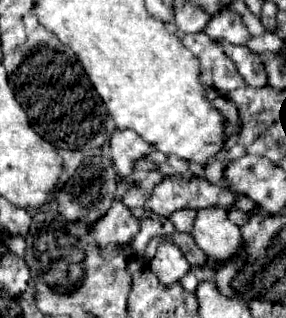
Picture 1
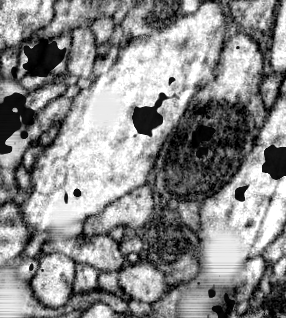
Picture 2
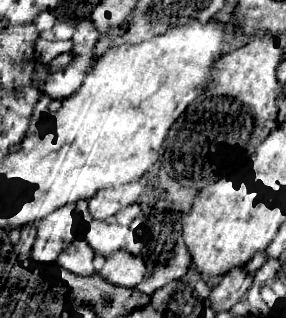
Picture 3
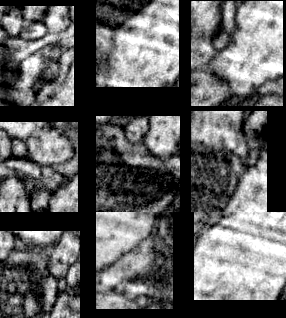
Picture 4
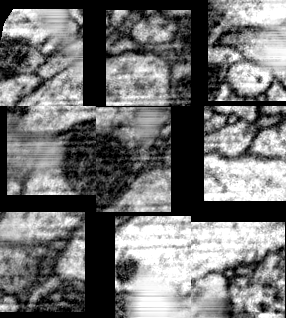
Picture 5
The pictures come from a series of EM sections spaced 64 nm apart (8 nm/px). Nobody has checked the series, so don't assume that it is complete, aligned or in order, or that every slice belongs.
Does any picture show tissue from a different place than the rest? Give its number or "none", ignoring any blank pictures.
none

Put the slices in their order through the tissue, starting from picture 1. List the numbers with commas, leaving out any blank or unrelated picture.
1, 2, 4, 3, 5

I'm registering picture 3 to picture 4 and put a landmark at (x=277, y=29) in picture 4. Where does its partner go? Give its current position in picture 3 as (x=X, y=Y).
(x=77, y=149)

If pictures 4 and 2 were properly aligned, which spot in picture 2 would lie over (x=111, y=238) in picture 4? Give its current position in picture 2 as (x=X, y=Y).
(x=104, y=190)

